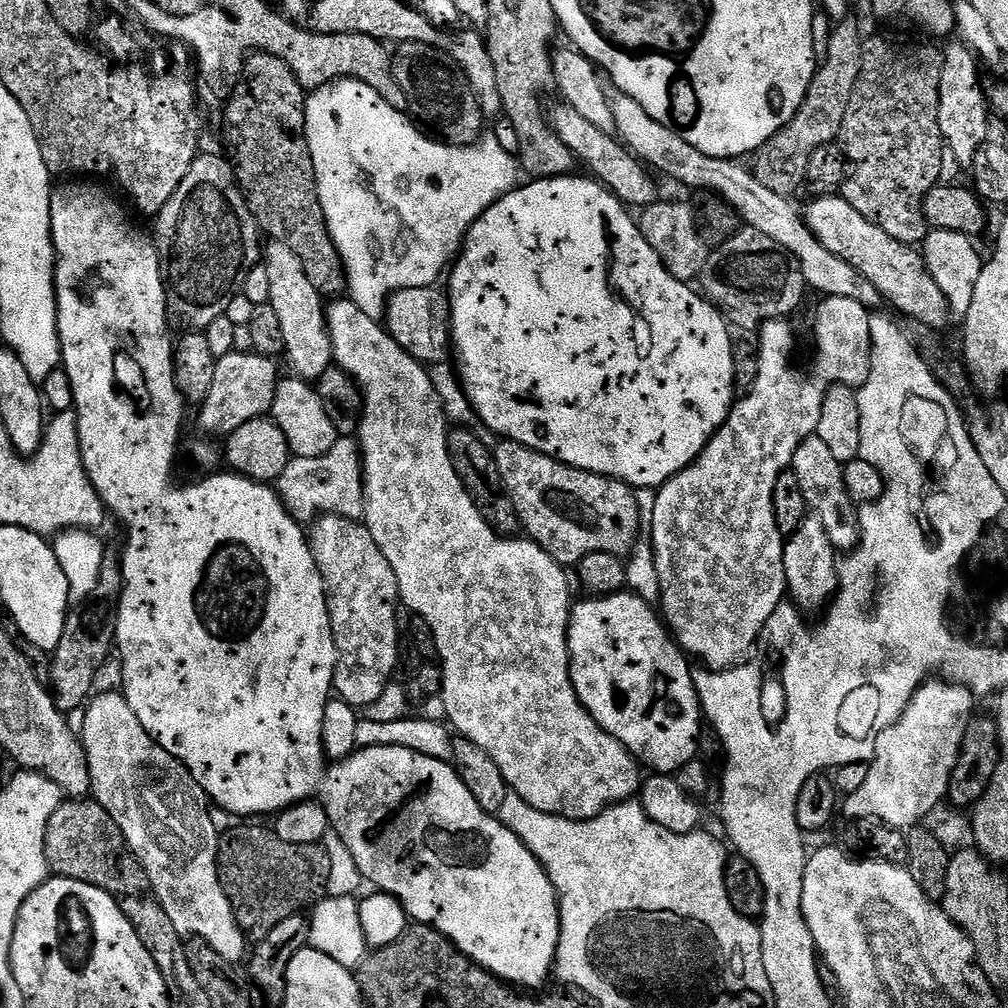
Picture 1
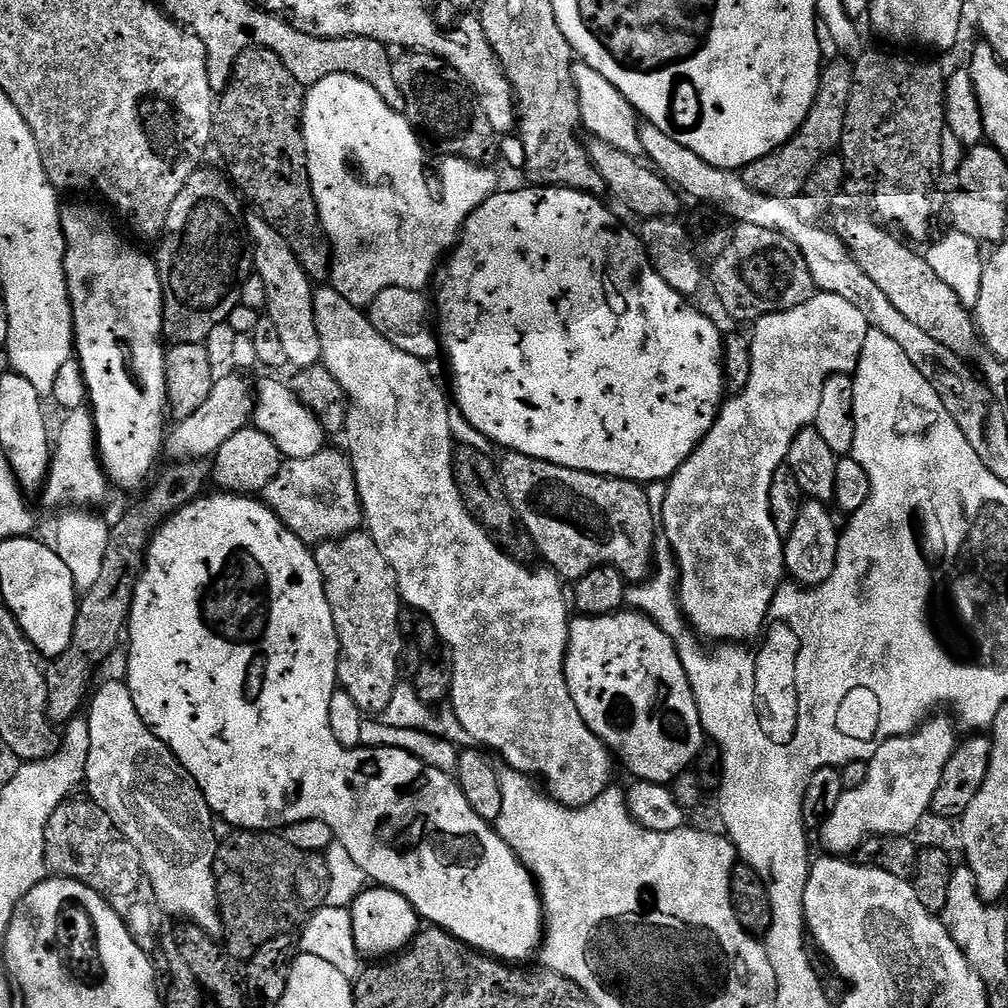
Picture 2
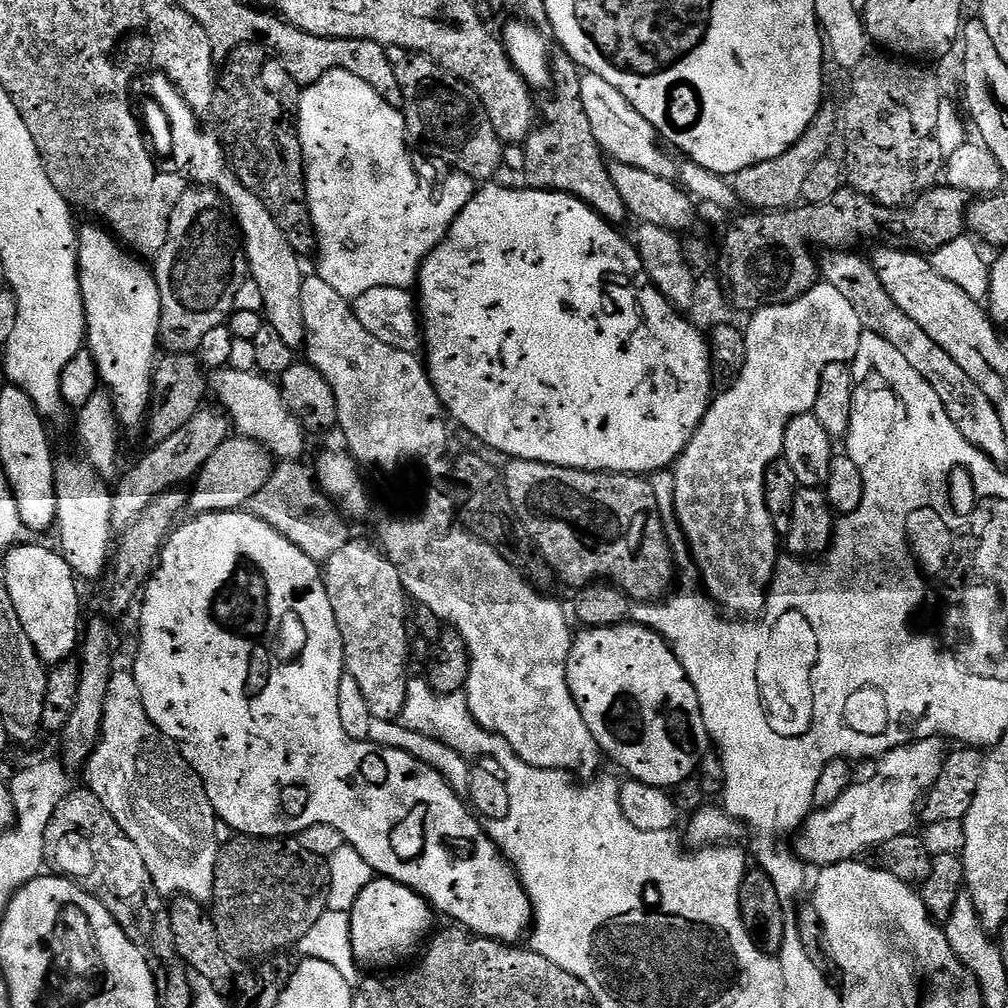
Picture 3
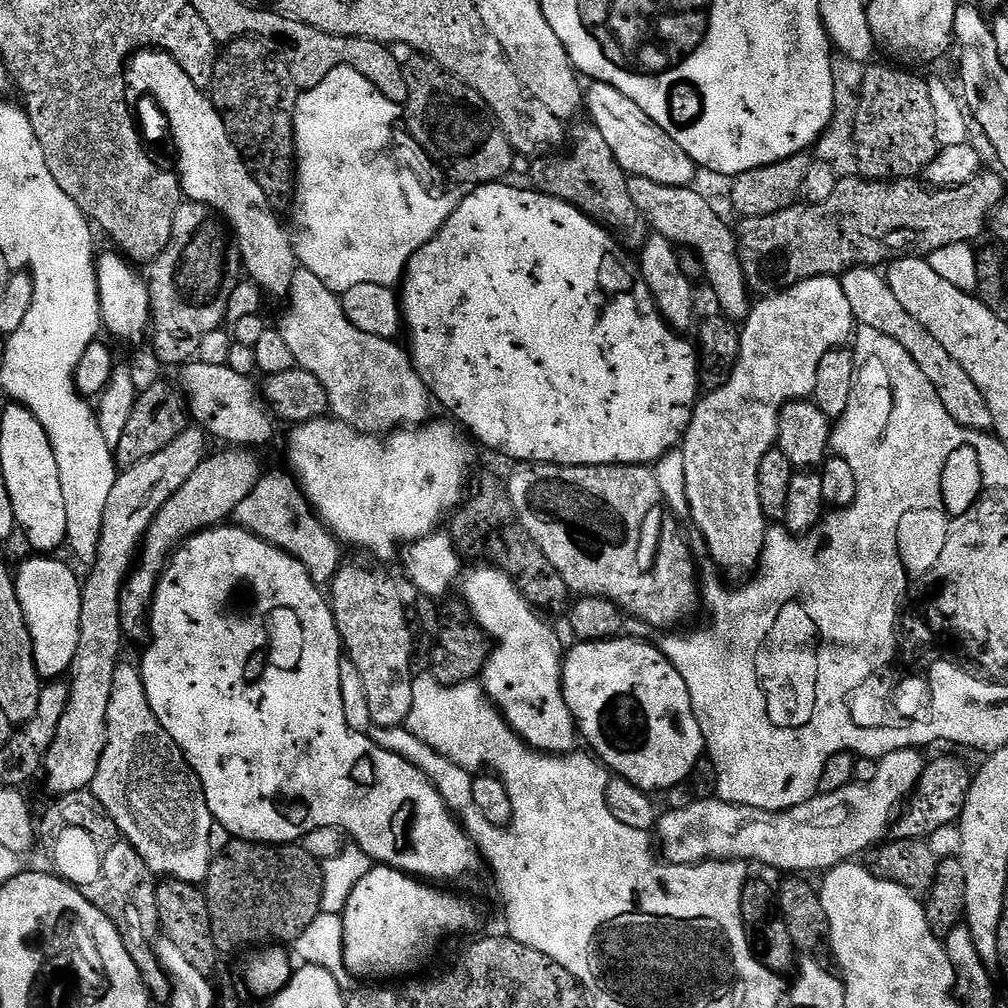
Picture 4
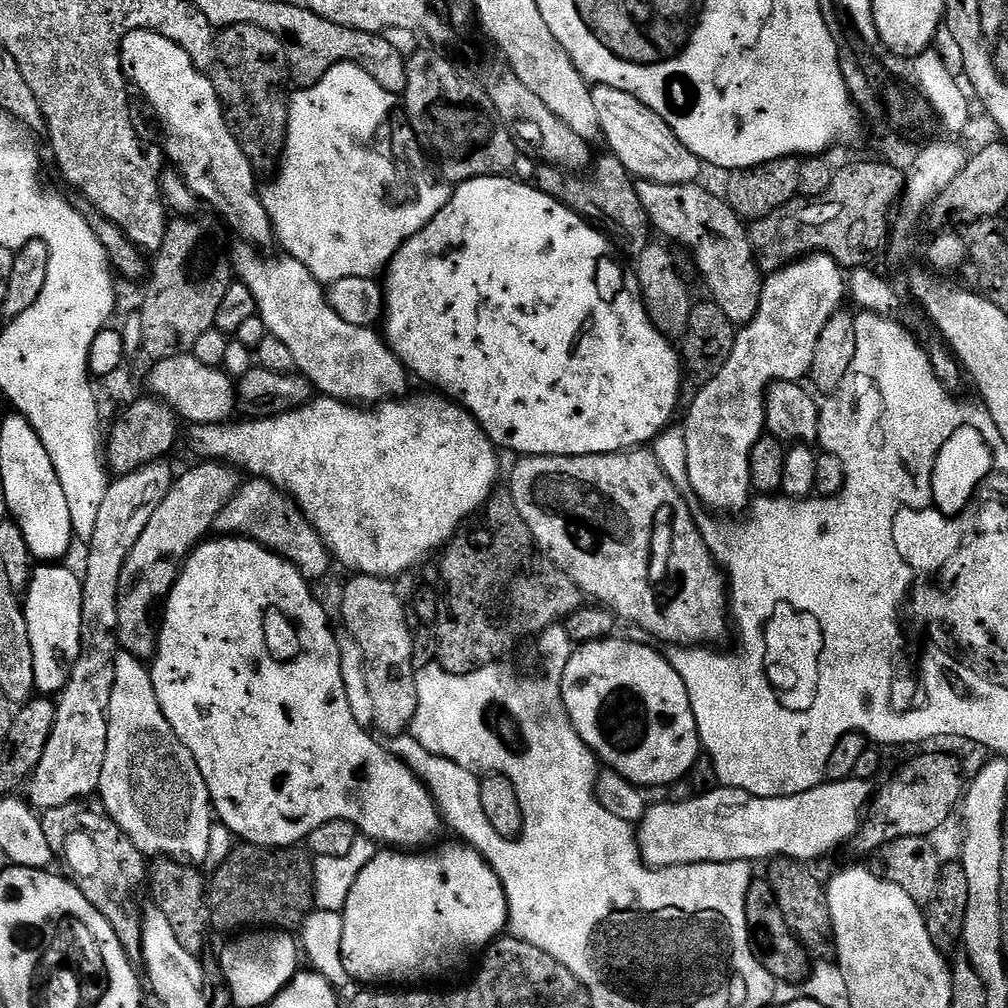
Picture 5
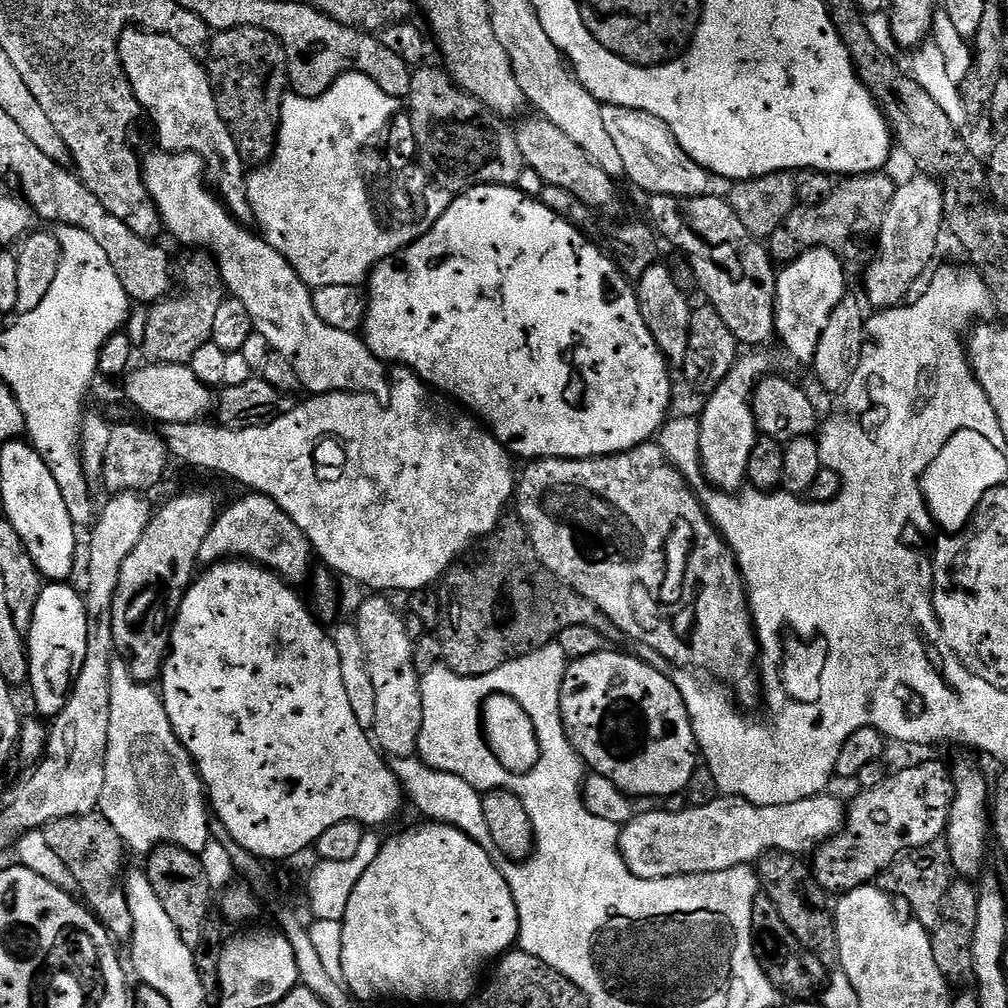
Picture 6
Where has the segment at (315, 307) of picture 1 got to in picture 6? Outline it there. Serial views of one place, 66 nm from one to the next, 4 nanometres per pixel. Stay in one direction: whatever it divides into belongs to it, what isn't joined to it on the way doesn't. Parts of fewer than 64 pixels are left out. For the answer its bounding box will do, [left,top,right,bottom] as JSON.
[119,27,253,226]

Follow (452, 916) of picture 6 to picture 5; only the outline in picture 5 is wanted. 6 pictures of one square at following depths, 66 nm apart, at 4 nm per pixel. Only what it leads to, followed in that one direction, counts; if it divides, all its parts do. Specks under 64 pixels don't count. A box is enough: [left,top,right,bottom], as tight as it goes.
[342,846,509,986]

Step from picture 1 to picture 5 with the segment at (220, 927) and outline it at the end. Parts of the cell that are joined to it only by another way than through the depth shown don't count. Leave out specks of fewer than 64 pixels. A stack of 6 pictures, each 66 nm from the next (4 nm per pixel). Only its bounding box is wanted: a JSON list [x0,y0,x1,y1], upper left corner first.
[98,651,214,866]

